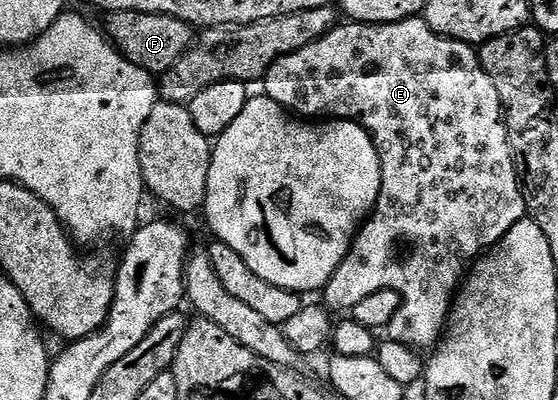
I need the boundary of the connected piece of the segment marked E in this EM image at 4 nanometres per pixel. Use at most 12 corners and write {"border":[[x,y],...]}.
{"border":[[423,18],[341,22],[263,94],[368,130],[376,210],[322,289],[442,338],[525,218],[494,81]]}

